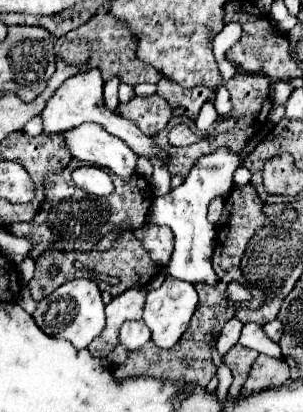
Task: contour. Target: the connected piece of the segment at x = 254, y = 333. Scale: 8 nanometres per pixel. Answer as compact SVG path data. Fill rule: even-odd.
M255 323L243 325L239 343L241 343L243 347L251 347L251 349L255 349L255 351L259 351L259 353L265 353L265 355L269 355L269 357L273 357L273 359L281 359L281 347L279 347L277 343L269 341L269 339L265 337L263 329L257 327Z

